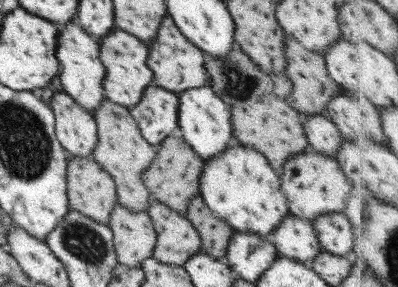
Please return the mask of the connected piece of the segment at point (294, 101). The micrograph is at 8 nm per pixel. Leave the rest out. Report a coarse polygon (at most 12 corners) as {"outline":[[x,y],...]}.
{"outline":[[284,40],[285,101],[302,116],[323,115],[343,92],[323,57]]}

